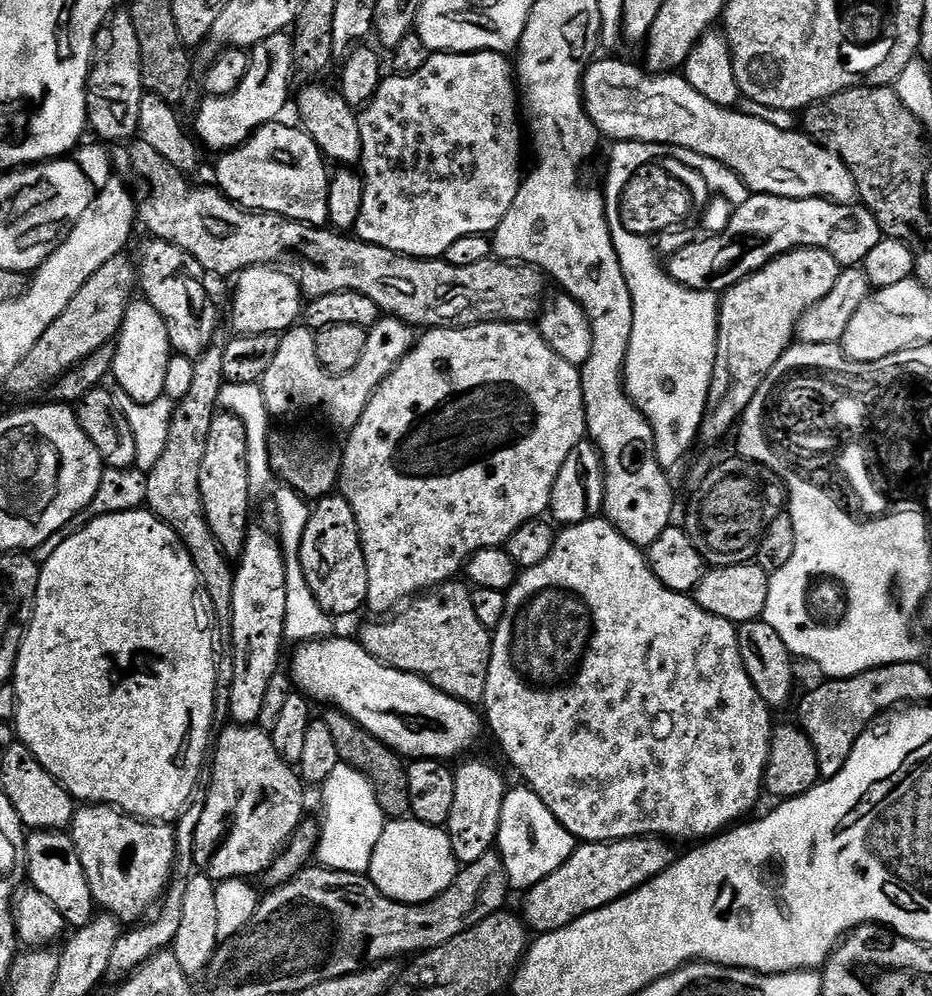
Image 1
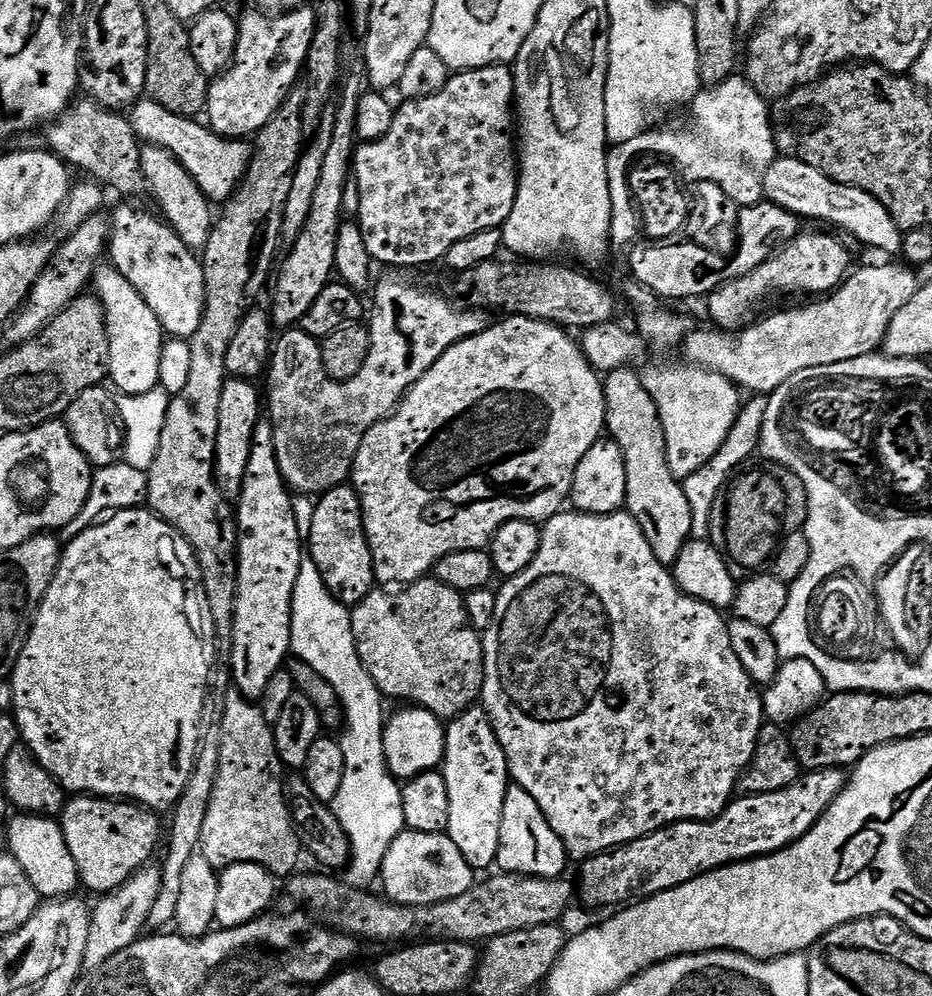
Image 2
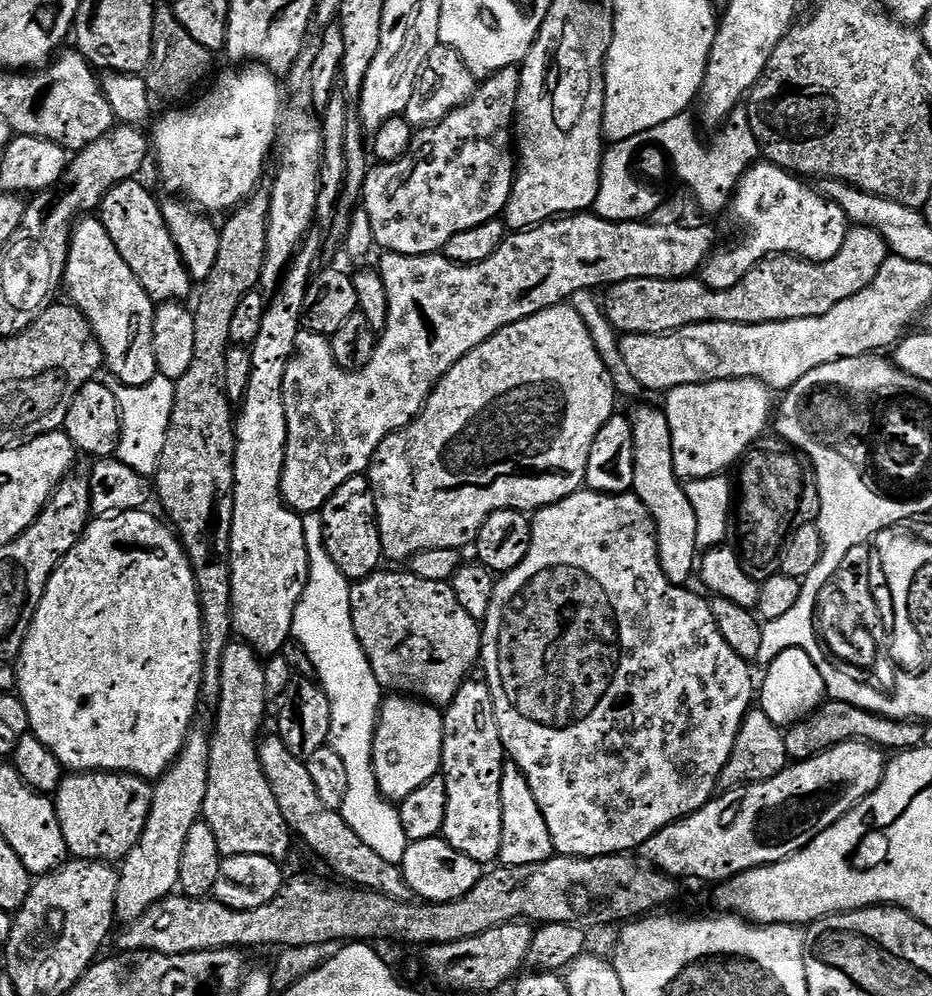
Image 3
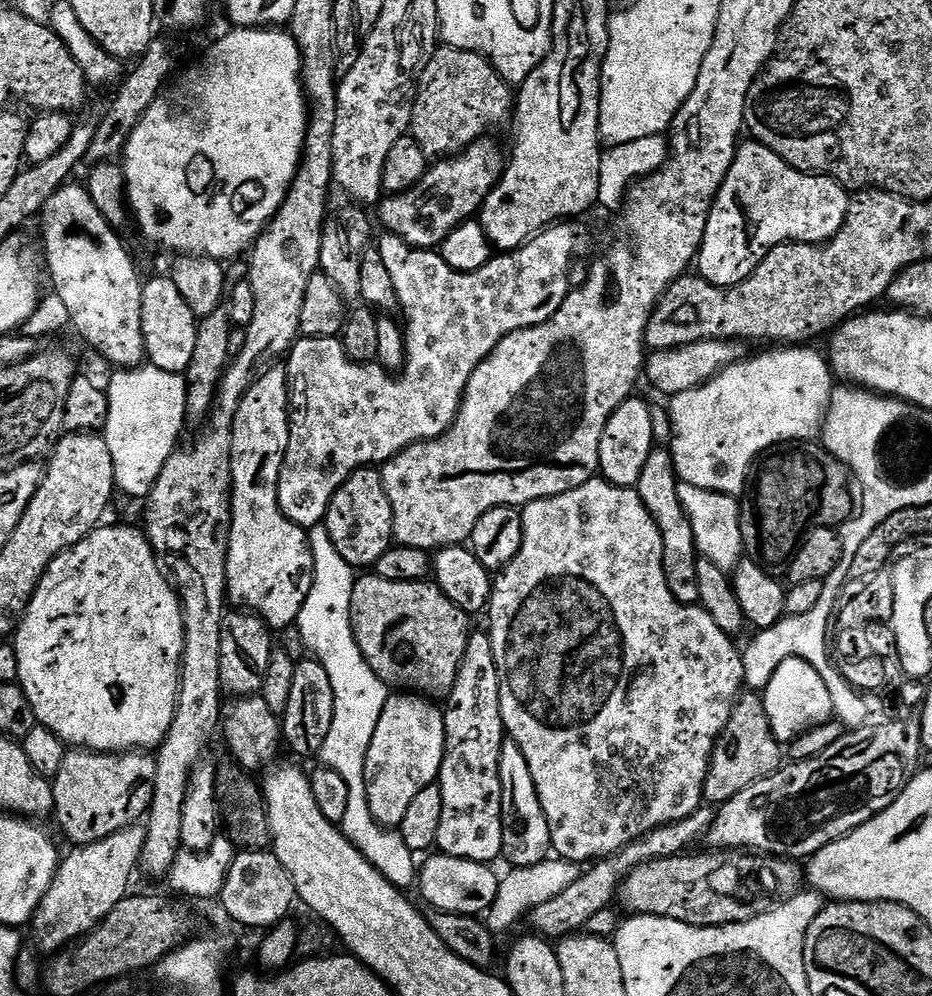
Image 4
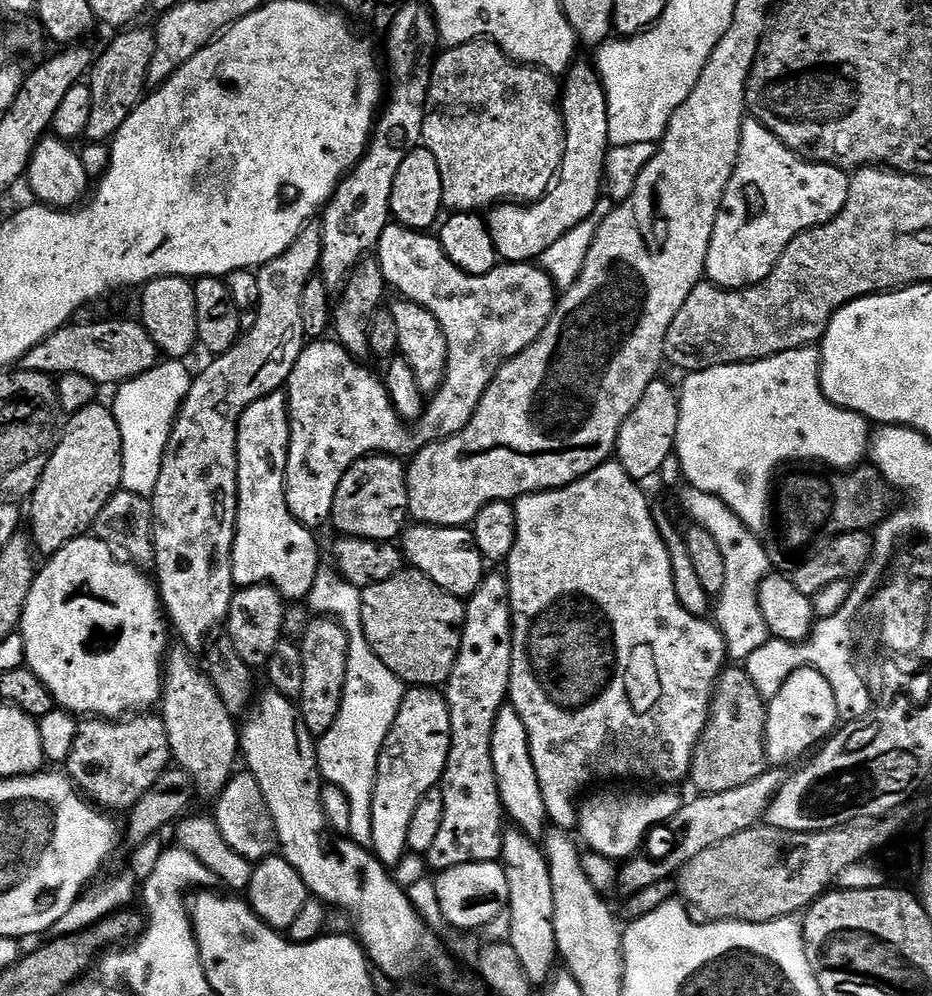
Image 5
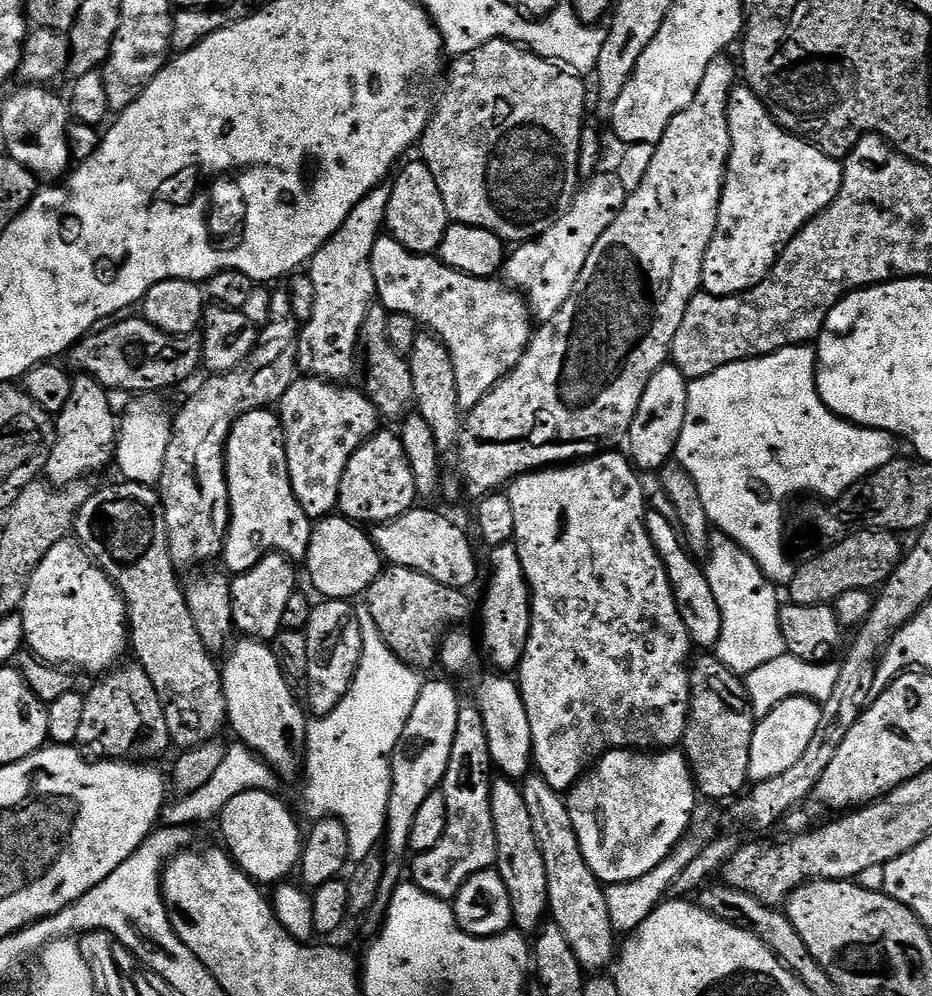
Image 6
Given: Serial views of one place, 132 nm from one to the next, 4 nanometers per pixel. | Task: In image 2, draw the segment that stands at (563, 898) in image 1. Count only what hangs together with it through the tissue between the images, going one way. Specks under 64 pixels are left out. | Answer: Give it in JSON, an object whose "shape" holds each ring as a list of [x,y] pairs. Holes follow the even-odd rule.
{"shape":[[[821,768],[812,770],[807,773],[805,780],[800,780],[797,784],[792,784],[789,788],[780,788],[777,792],[760,792],[757,796],[744,796],[733,799],[728,807],[720,813],[719,816],[710,820],[682,820],[679,824],[669,824],[667,828],[660,829],[659,832],[651,832],[648,836],[643,836],[637,840],[632,840],[629,844],[622,844],[618,848],[613,848],[611,852],[599,852],[596,856],[587,857],[583,861],[584,864],[580,868],[580,884],[578,880],[578,888],[584,891],[584,896],[592,904],[616,904],[615,906],[623,905],[625,902],[631,901],[632,896],[641,888],[644,894],[655,894],[657,892],[665,892],[668,888],[677,888],[680,884],[684,884],[687,880],[691,880],[694,876],[699,876],[701,872],[710,872],[713,868],[719,868],[725,864],[733,864],[737,860],[747,860],[754,856],[764,856],[770,852],[776,852],[779,848],[785,848],[793,841],[800,839],[816,824],[820,819],[821,813],[832,804],[832,799],[838,795],[846,783],[846,776],[841,769],[838,768]]]}

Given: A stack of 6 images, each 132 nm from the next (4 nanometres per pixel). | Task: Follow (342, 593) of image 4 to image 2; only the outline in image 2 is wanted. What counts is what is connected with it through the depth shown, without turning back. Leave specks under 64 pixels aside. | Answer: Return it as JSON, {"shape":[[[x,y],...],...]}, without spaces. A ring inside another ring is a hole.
{"shape":[[[311,558],[301,559],[298,582],[294,582],[292,652],[295,659],[310,662],[310,666],[314,666],[314,670],[318,670],[318,674],[334,686],[344,708],[344,736],[339,737],[344,773],[334,801],[334,811],[342,830],[348,835],[350,867],[347,869],[347,883],[354,888],[367,889],[368,883],[379,877],[386,850],[394,838],[405,831],[401,785],[389,772],[384,757],[385,697],[360,660],[349,609],[332,597]]]}

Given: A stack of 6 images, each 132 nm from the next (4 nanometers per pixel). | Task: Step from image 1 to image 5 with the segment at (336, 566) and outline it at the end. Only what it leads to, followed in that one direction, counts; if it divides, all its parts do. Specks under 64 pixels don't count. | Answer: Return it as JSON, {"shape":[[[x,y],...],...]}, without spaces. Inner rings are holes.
{"shape":[[[367,456],[358,461],[338,482],[338,490],[334,494],[331,527],[340,531],[339,535],[354,540],[386,540],[395,541],[403,533],[409,523],[408,515],[408,473],[405,465],[394,456]]]}

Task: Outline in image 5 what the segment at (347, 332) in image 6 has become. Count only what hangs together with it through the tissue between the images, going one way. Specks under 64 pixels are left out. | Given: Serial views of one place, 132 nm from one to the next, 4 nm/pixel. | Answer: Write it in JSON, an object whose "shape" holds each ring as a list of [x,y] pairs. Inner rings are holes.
{"shape":[[[423,3],[408,4],[397,10],[388,28],[386,72],[392,75],[392,84],[390,80],[386,103],[374,125],[372,139],[368,141],[364,156],[341,180],[322,212],[324,224],[320,228],[322,252],[318,276],[323,280],[325,289],[343,288],[357,264],[375,249],[382,238],[382,230],[386,230],[390,222],[390,190],[394,186],[394,174],[398,174],[404,153],[409,151],[408,136],[419,137],[420,128],[424,125],[428,88],[432,84],[432,43],[435,45],[437,40],[435,21]]]}

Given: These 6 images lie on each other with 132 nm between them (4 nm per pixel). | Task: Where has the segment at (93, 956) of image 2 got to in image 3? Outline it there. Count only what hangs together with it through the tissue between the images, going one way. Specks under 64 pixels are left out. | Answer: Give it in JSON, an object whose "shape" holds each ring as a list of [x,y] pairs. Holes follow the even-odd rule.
{"shape":[[[200,726],[193,727],[178,758],[155,781],[150,814],[142,830],[142,838],[134,846],[134,850],[130,850],[130,854],[124,857],[118,868],[120,881],[116,895],[116,920],[122,922],[121,925],[127,926],[142,918],[142,914],[146,914],[150,906],[177,891],[182,849],[186,847],[190,826],[194,826],[201,819],[204,811],[211,745],[209,733],[205,729],[203,732]]]}

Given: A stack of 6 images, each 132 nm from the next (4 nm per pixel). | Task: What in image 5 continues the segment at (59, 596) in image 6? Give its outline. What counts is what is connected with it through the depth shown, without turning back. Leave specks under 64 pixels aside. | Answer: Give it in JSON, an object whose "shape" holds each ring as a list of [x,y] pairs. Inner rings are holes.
{"shape":[[[85,534],[80,536],[76,540],[72,540],[66,546],[62,546],[62,550],[58,550],[50,557],[47,561],[48,564],[39,569],[36,574],[36,580],[32,583],[32,589],[30,590],[30,594],[26,598],[26,606],[24,607],[24,612],[20,615],[20,627],[18,629],[21,638],[24,640],[24,649],[26,650],[26,666],[30,669],[32,673],[36,675],[44,684],[44,688],[48,691],[48,695],[52,697],[55,707],[63,708],[65,712],[71,712],[80,718],[124,718],[129,714],[140,714],[145,710],[151,709],[148,708],[157,703],[161,699],[162,696],[162,665],[166,660],[166,651],[164,652],[164,647],[167,646],[168,640],[164,637],[164,628],[166,632],[166,620],[162,615],[162,605],[160,603],[160,598],[158,595],[158,588],[155,583],[151,579],[148,580],[143,576],[141,569],[137,567],[137,565],[129,564],[125,562],[123,559],[117,557],[116,553],[109,548],[106,542],[102,542],[98,537],[93,534]]]}

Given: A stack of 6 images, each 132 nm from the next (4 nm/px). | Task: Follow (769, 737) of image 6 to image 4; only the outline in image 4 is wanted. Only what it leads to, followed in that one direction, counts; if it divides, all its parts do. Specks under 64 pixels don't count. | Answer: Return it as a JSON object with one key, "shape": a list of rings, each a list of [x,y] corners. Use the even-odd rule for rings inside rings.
{"shape":[[[800,657],[786,658],[762,690],[766,714],[770,718],[772,733],[781,742],[791,742],[810,729],[829,723],[833,719],[830,691],[822,675]]]}

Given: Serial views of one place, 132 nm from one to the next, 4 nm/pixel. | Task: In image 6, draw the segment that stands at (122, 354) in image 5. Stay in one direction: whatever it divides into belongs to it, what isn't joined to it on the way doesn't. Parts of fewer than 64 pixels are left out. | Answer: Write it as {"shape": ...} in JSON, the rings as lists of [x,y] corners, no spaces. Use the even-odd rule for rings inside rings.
{"shape":[[[143,318],[119,320],[112,322],[117,324],[104,326],[109,328],[89,332],[72,345],[66,356],[67,363],[73,369],[76,367],[77,373],[94,378],[105,390],[160,394],[163,388],[172,388],[190,379],[196,367],[201,367],[204,346],[199,335],[171,336]]]}

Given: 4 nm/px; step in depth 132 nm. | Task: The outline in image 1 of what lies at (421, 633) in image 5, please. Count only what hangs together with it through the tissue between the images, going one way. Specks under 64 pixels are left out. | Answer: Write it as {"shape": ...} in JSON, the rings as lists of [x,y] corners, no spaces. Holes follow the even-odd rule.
{"shape":[[[445,582],[425,591],[407,605],[405,612],[389,615],[385,624],[366,625],[358,642],[386,666],[420,676],[456,700],[480,702],[488,677],[492,637],[490,629],[482,626],[478,614],[474,614],[471,591],[463,583],[456,583]]]}

